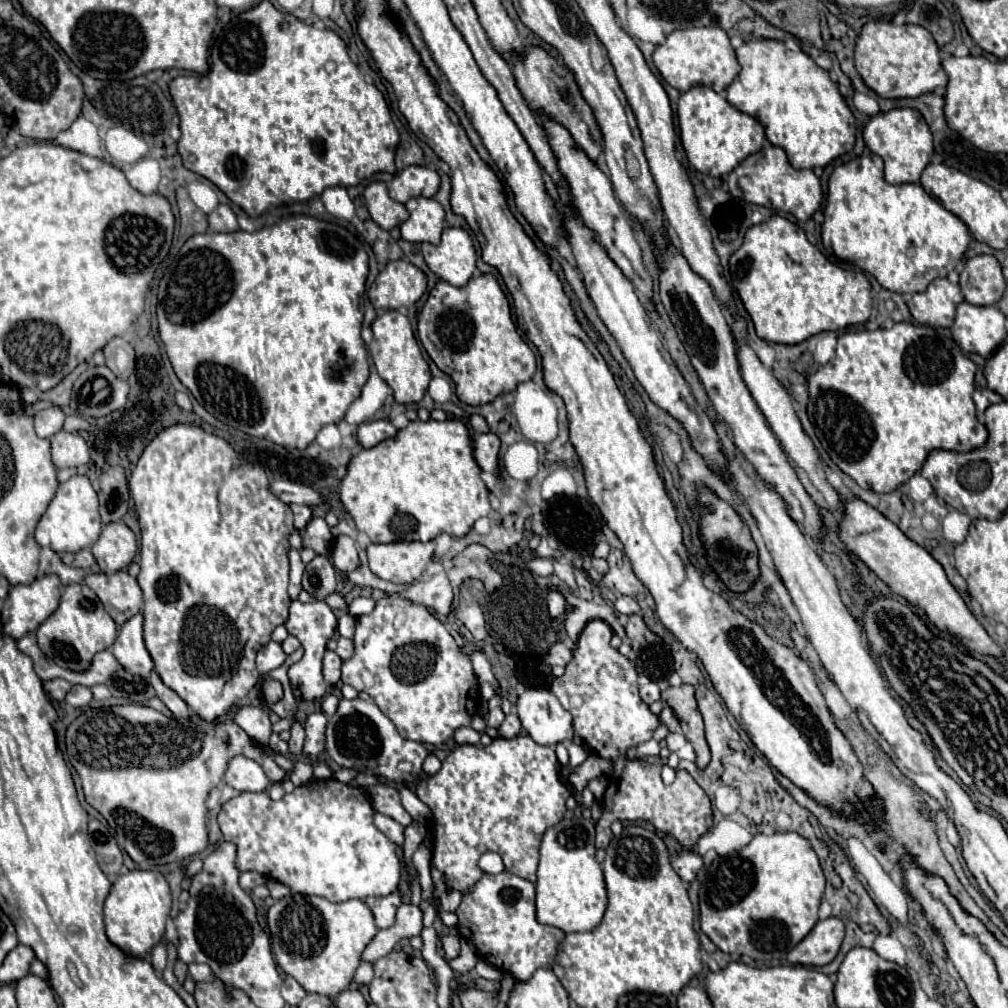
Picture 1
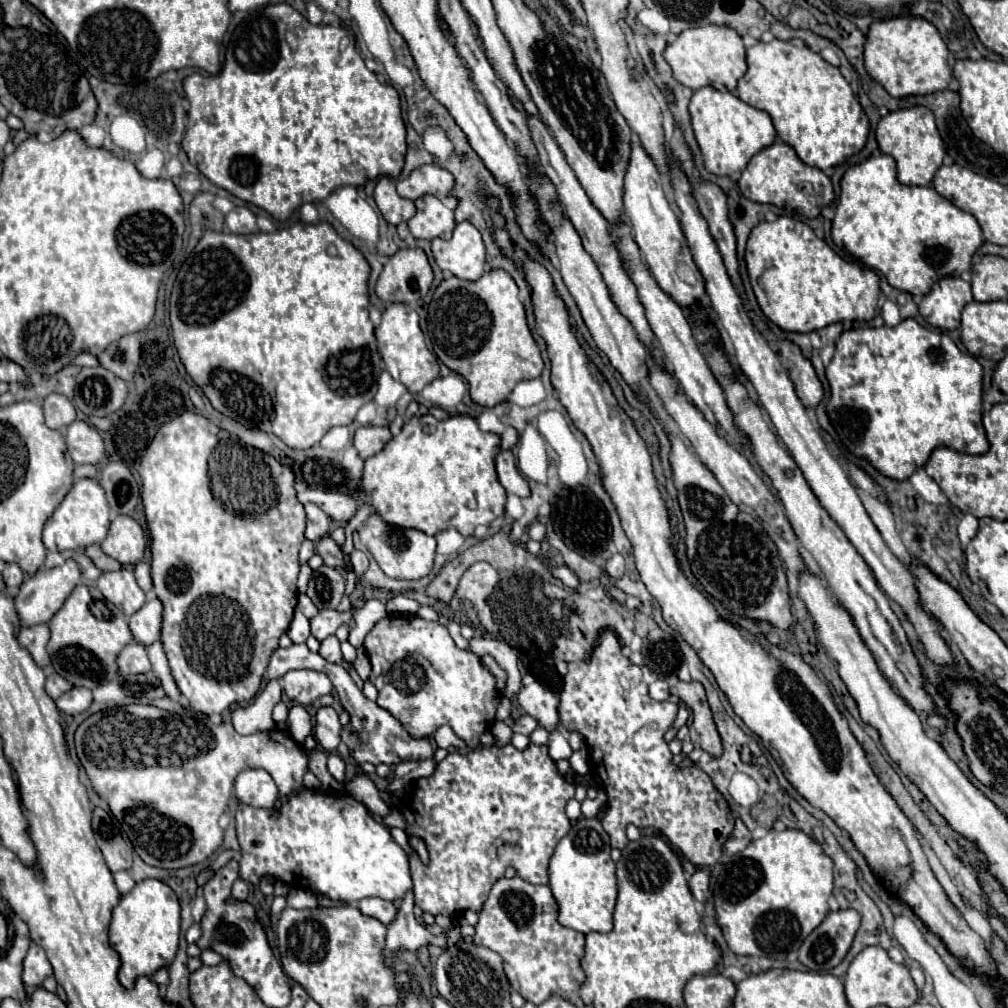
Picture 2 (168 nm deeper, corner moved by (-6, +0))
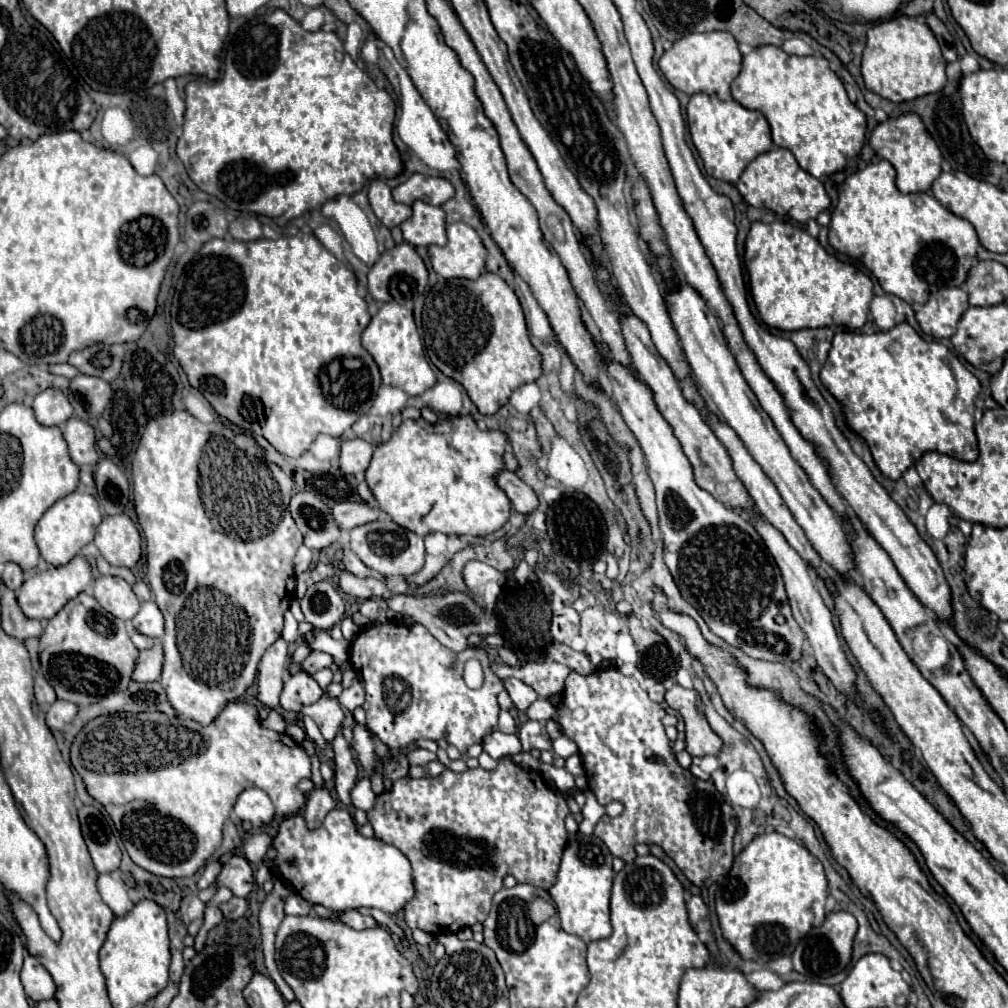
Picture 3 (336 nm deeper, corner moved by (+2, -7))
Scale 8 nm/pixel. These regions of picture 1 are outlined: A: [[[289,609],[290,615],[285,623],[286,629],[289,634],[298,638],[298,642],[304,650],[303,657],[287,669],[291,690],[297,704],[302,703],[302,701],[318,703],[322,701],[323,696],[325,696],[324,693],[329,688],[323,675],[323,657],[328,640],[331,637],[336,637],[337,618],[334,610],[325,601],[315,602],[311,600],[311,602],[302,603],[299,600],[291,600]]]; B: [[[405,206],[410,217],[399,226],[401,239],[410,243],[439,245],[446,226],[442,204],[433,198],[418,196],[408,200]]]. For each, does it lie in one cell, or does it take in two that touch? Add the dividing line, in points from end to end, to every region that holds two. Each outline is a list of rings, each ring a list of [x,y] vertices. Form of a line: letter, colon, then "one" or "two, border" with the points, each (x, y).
A: one
B: one

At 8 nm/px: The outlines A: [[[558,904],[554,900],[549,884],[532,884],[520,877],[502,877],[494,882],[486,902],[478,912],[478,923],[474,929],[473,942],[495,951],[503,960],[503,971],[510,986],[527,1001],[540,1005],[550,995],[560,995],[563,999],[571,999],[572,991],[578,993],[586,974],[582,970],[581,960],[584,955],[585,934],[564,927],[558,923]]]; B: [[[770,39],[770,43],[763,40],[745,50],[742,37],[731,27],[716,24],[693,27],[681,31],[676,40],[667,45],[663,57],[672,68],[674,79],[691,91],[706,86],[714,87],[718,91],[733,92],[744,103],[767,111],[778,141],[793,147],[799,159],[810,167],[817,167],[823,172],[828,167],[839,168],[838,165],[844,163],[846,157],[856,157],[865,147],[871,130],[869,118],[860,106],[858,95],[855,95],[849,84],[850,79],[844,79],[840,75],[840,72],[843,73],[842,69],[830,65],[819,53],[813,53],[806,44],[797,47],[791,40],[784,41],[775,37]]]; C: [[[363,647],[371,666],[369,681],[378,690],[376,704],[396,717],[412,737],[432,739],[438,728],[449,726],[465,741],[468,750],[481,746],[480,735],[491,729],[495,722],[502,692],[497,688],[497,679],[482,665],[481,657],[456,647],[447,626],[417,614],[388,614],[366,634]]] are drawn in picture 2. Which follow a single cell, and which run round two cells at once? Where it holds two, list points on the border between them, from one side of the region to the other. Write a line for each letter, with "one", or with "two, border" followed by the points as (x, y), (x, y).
A: one
B: two, border (745, 50), (746, 70), (737, 80), (734, 92)
C: one

